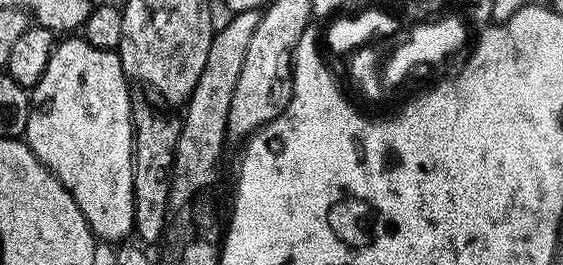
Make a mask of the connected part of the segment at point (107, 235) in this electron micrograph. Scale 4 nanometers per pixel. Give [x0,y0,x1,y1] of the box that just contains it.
[26,36,134,244]

